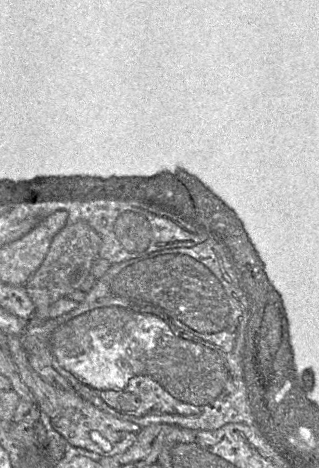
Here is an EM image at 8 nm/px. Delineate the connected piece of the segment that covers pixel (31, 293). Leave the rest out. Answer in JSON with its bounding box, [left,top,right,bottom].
[25,221,101,326]

